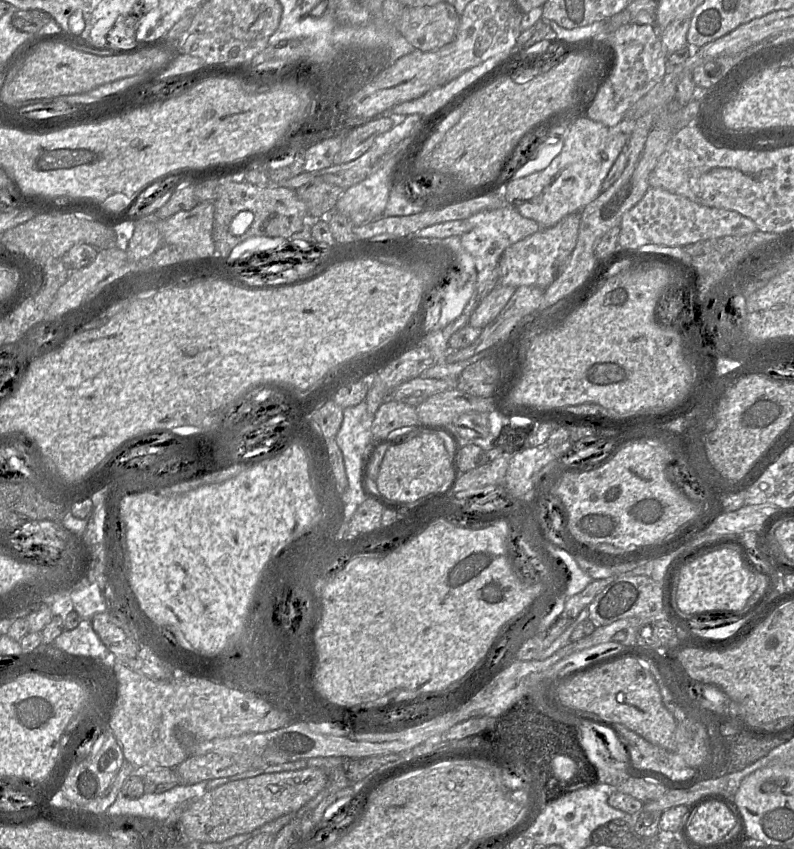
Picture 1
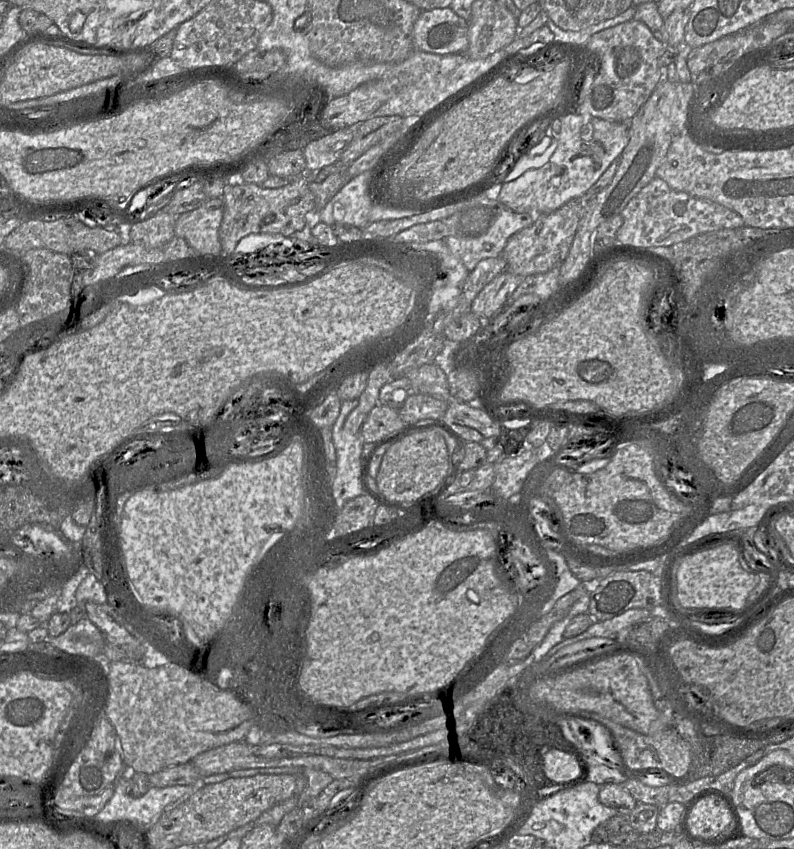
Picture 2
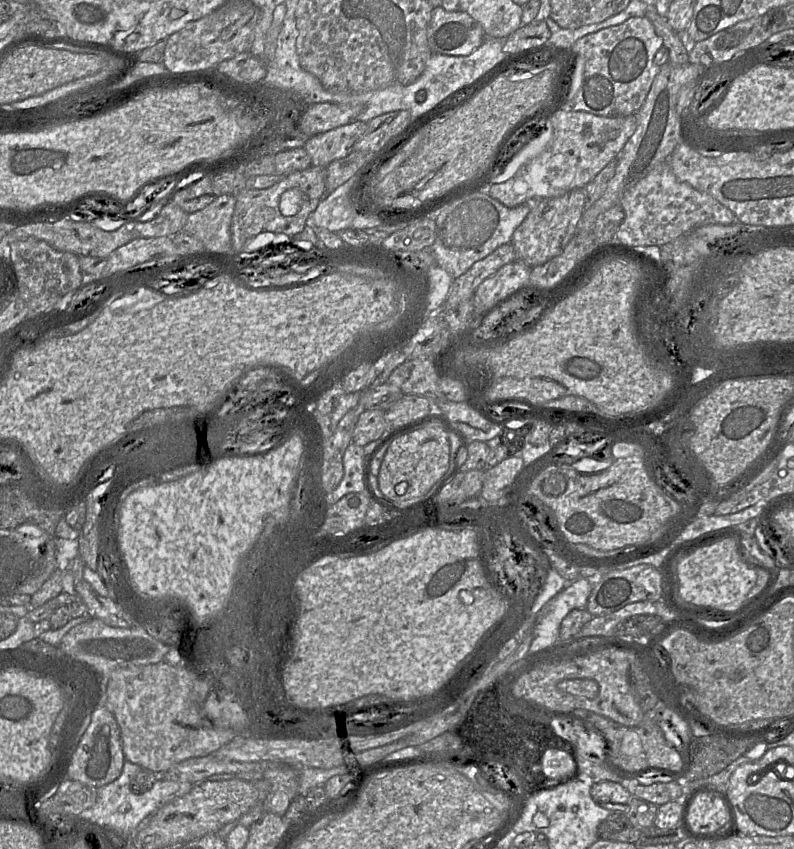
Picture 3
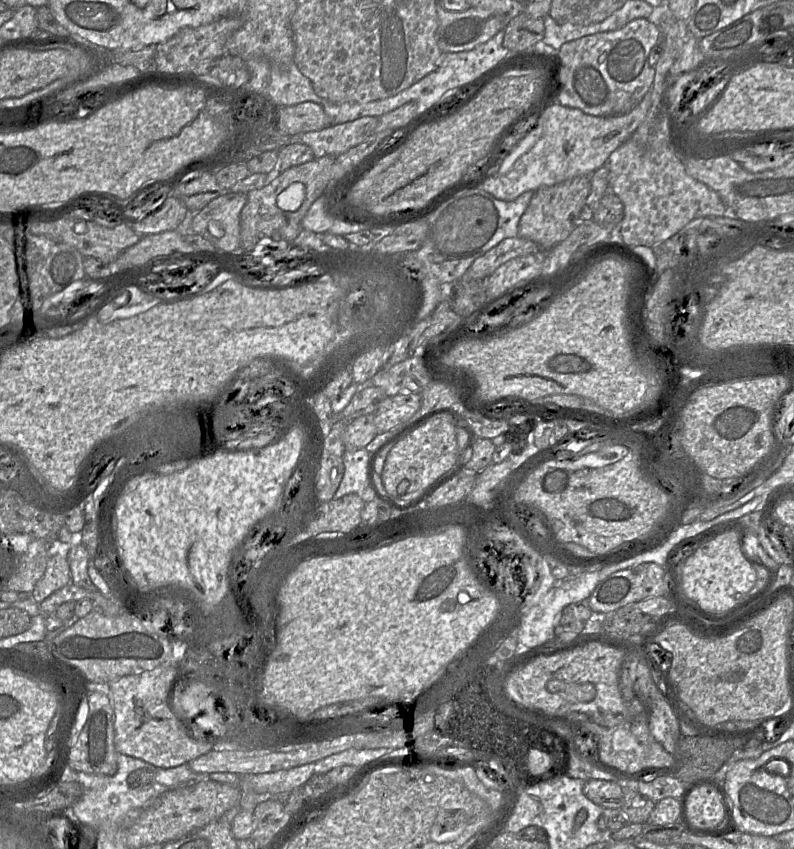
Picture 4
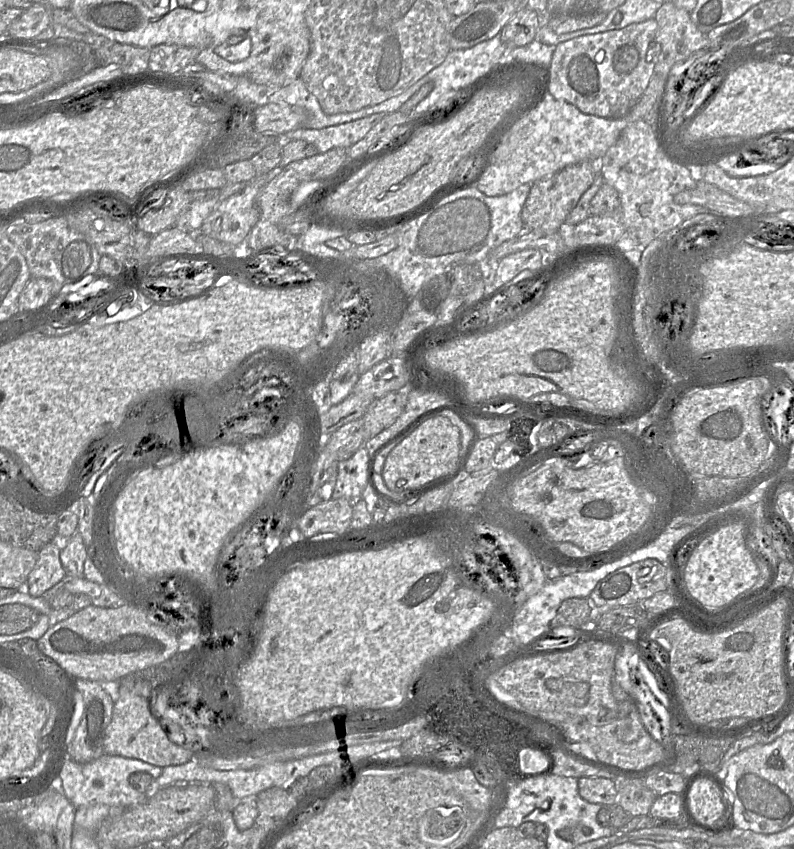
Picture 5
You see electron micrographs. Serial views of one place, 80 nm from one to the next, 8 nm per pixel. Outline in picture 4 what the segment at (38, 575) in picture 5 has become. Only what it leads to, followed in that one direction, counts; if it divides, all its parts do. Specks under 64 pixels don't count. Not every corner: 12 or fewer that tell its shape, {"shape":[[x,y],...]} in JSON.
{"shape":[[49,556],[32,591],[40,603],[71,582],[66,557]]}

